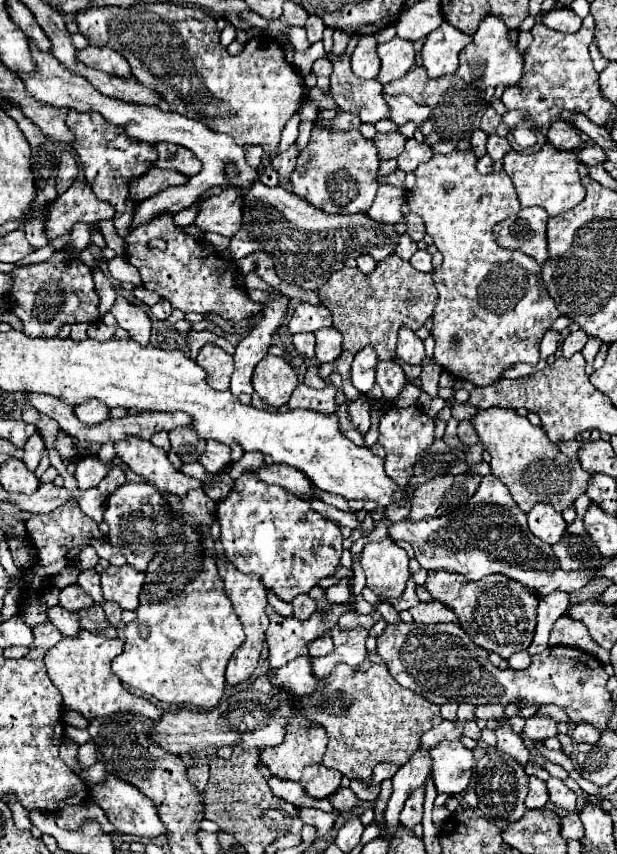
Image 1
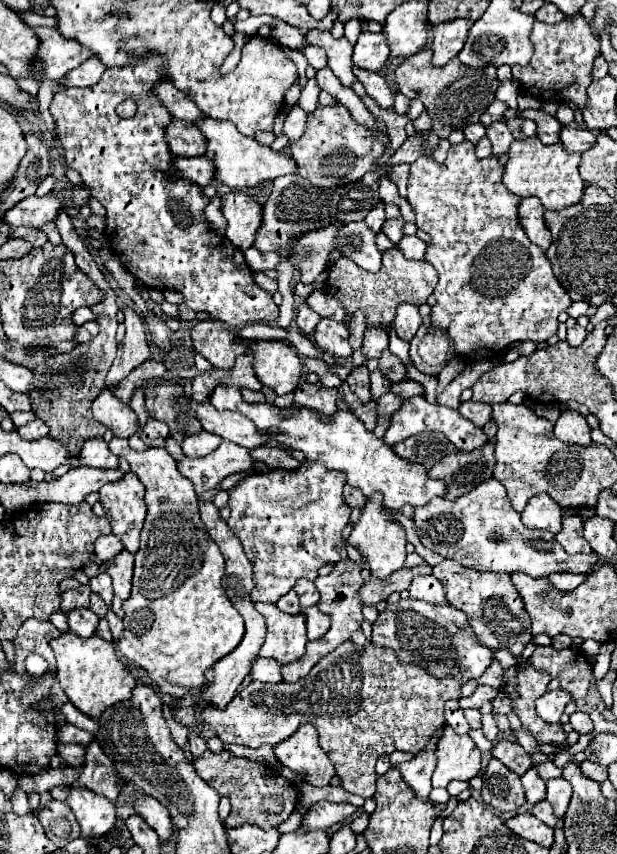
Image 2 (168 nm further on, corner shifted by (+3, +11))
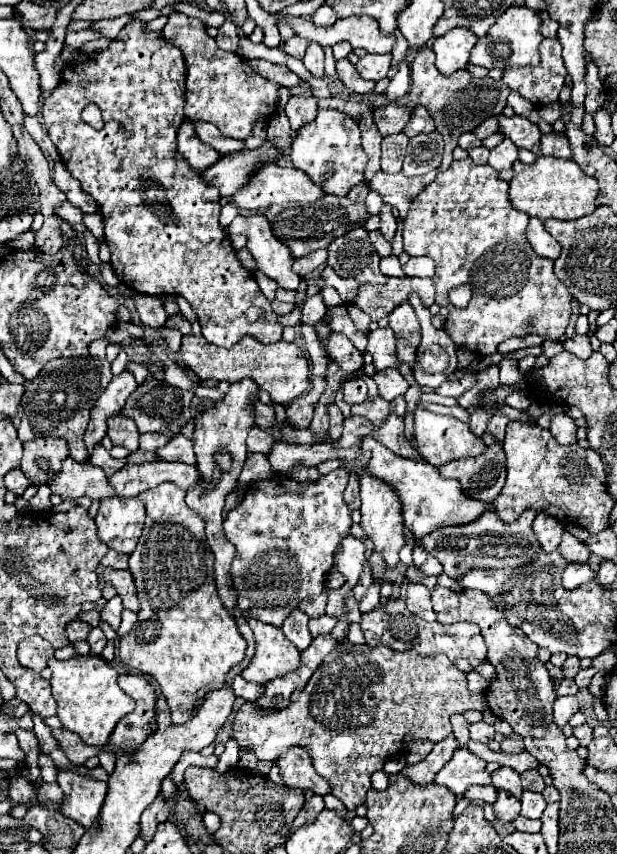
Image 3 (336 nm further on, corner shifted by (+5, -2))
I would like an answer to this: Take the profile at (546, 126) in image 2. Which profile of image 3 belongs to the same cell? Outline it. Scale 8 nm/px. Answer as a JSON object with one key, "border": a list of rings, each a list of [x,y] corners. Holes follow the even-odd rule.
{"border":[[[500,115],[500,133],[504,133],[516,147],[530,149],[532,153],[540,155],[540,137],[542,131],[538,129],[536,123],[530,123],[526,117],[514,115],[514,117],[504,117]]]}

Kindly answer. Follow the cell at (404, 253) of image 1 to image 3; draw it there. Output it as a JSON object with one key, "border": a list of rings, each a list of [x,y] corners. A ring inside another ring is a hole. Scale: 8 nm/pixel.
{"border":[[[384,205],[382,211],[380,211],[380,233],[392,243],[394,241],[394,231],[396,231],[396,219],[392,215],[392,207],[390,205]]]}

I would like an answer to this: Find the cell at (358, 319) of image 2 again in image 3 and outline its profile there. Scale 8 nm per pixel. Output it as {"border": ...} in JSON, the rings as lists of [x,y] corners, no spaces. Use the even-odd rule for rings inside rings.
{"border":[[[348,305],[348,313],[350,313],[354,325],[358,325],[358,331],[362,331],[366,335],[368,333],[368,325],[370,325],[370,317],[366,313],[362,313],[360,309],[356,309],[354,305]]]}

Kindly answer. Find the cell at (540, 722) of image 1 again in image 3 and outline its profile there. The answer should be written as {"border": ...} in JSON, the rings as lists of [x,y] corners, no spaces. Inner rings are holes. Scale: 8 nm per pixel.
{"border":[[[574,695],[558,697],[558,699],[554,701],[554,713],[552,713],[554,723],[556,723],[558,727],[564,727],[564,725],[568,723],[568,719],[570,719],[576,711],[578,711],[578,701],[576,701]]]}

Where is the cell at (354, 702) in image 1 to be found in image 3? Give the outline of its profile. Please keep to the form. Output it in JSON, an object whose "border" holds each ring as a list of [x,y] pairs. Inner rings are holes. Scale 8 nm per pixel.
{"border":[[[342,641],[314,671],[306,689],[290,703],[290,707],[266,713],[264,709],[258,709],[254,701],[246,701],[234,713],[232,739],[240,749],[252,751],[258,761],[276,761],[276,757],[294,745],[310,749],[316,771],[332,785],[332,795],[336,795],[348,809],[356,809],[366,801],[372,773],[382,769],[388,759],[402,753],[402,739],[404,749],[418,737],[432,743],[442,741],[450,735],[450,715],[464,713],[468,709],[486,711],[486,699],[484,695],[472,695],[468,691],[466,675],[458,671],[446,655],[422,657],[414,653],[394,653],[384,645],[368,647]]]}

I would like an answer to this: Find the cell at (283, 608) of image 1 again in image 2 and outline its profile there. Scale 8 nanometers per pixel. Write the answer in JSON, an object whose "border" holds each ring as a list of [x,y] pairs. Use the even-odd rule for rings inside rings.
{"border":[[[292,590],[292,592],[286,592],[286,594],[276,602],[276,606],[278,606],[282,612],[286,612],[286,614],[300,614],[300,612],[302,612],[300,602],[298,602],[298,596],[294,594],[294,590]]]}

